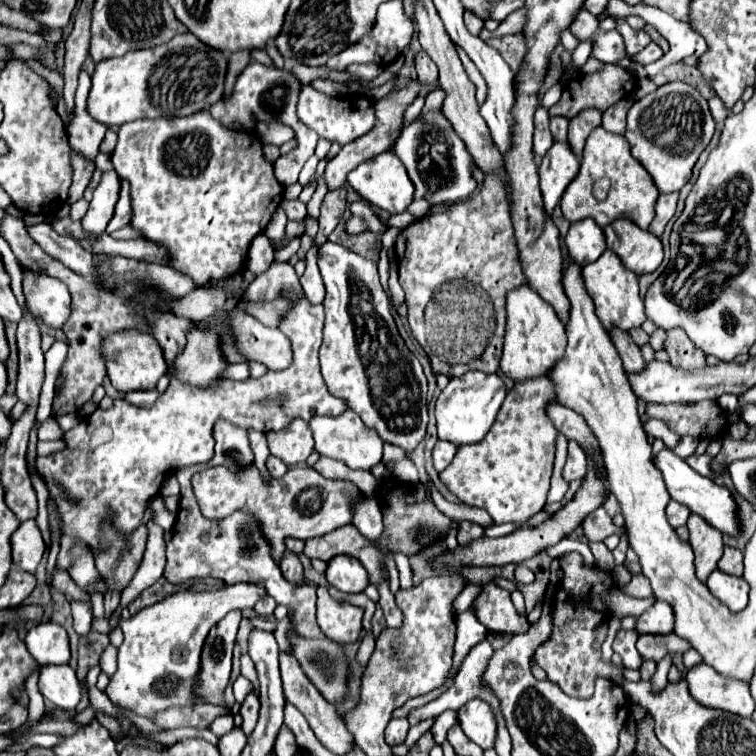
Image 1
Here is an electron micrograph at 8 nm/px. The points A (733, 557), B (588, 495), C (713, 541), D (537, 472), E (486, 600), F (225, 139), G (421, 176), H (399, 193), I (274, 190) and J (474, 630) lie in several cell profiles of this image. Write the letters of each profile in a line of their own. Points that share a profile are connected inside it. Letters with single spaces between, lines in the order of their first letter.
A
B
C
D
E
F I
G
H
J

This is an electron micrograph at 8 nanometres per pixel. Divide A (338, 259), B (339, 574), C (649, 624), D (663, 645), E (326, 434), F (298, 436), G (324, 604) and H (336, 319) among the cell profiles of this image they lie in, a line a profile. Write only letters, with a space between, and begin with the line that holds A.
A H
B
C
D
E
F
G

